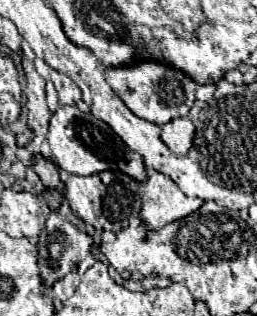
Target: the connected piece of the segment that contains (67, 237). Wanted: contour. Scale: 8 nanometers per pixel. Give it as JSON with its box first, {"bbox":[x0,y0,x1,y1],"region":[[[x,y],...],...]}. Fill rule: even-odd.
{"bbox":[38,211,100,285],"region":[[[52,211],[46,219],[46,227],[44,233],[40,233],[38,237],[38,265],[40,265],[40,275],[44,285],[52,285],[54,281],[62,279],[64,275],[68,275],[70,271],[76,271],[74,265],[78,265],[80,261],[84,261],[84,257],[90,253],[90,249],[94,245],[100,243],[100,233],[84,233],[80,231],[76,225],[64,221],[56,211]]]}

